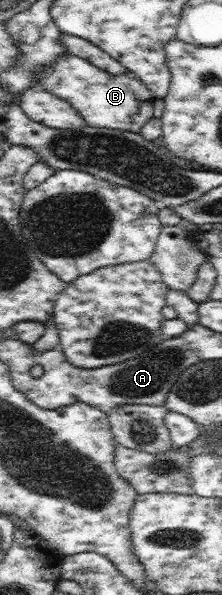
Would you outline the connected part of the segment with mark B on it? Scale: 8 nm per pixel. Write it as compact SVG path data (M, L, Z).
M59 55L59 59L43 67L38 81L45 91L68 101L83 117L87 126L112 128L139 133L145 123L154 117L153 92L133 73L111 75L81 57Z

